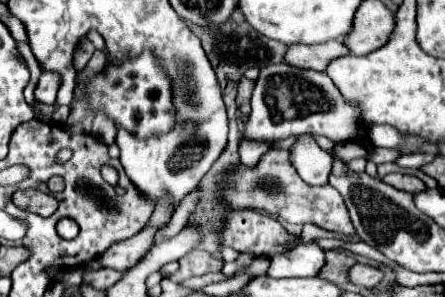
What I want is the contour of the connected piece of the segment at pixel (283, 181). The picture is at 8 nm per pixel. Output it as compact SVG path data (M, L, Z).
M272 148L252 168L246 164L234 164L230 172L224 172L224 178L226 180L218 186L216 198L222 206L230 210L264 210L268 214L276 214L280 220L290 224L310 222L330 232L356 236L340 193L330 184L322 187L306 184L294 170L288 150Z

